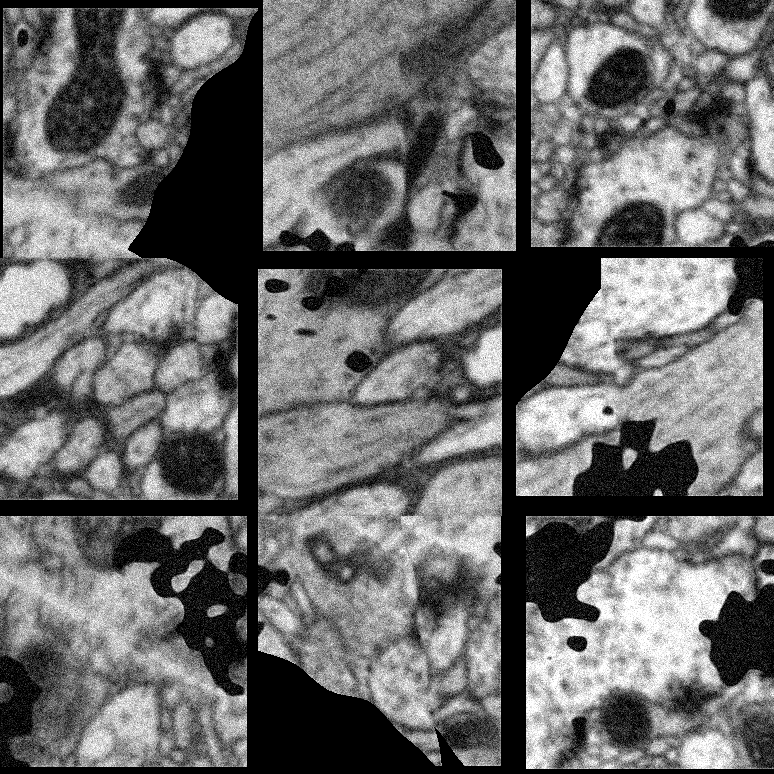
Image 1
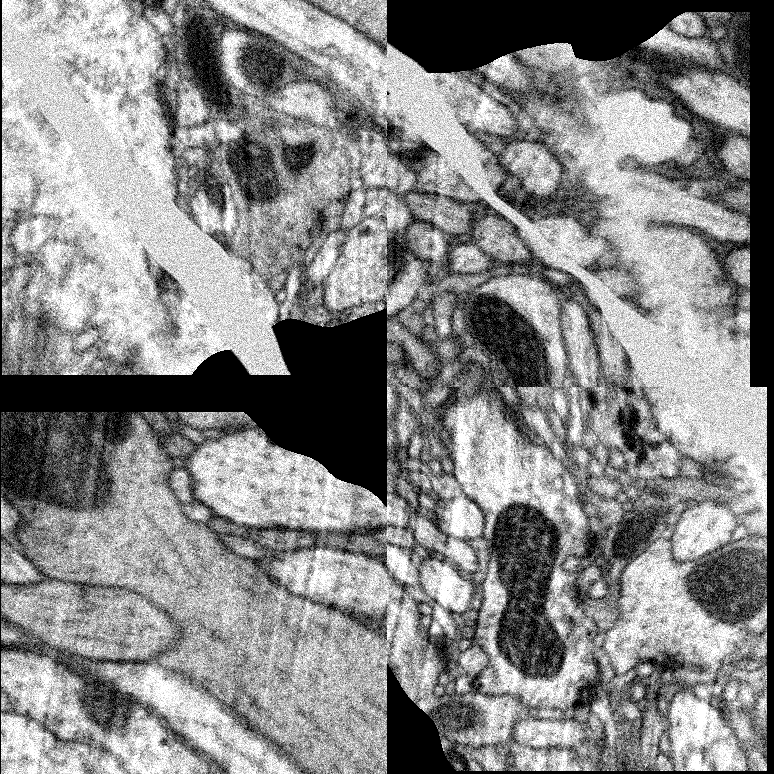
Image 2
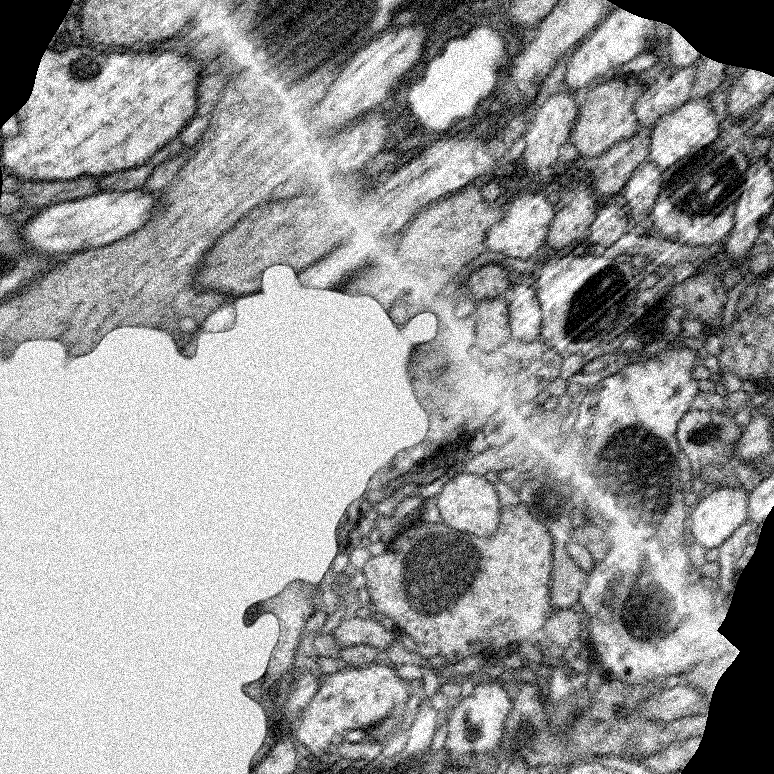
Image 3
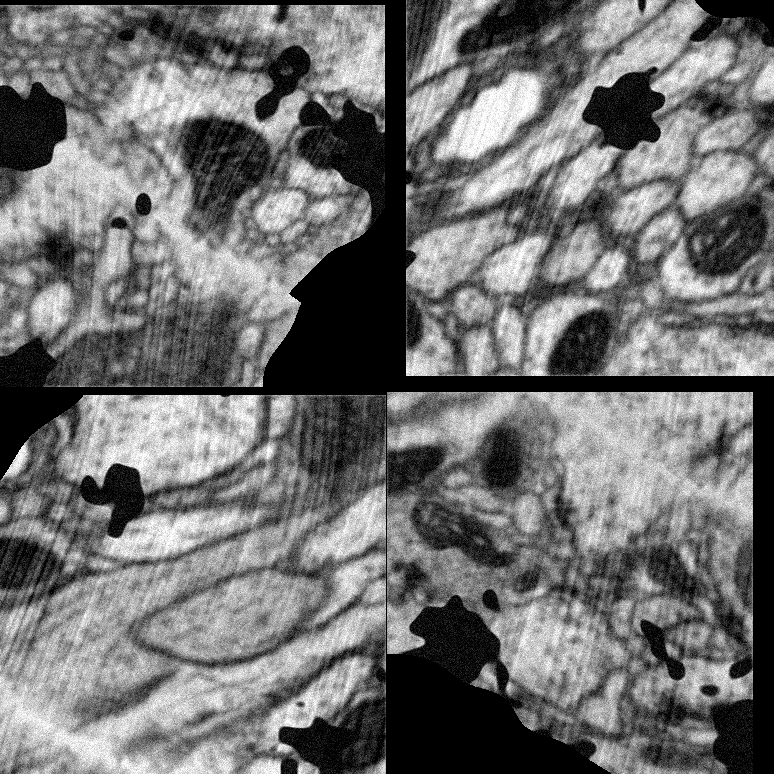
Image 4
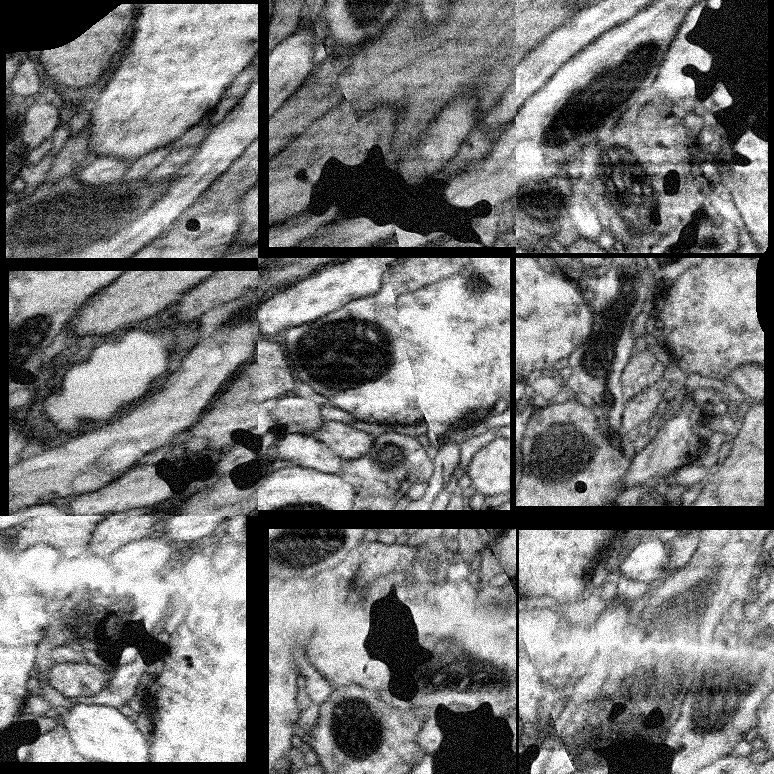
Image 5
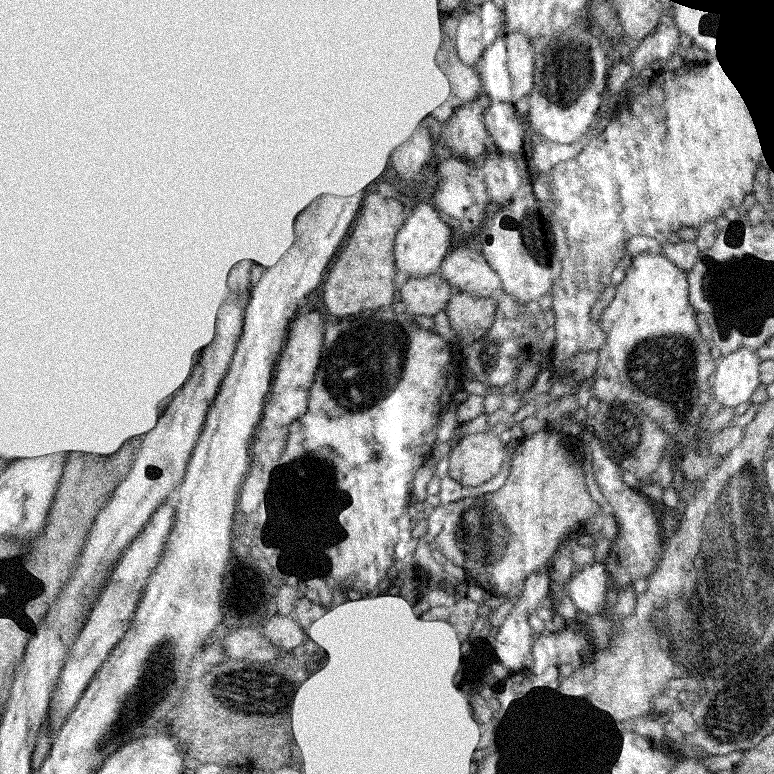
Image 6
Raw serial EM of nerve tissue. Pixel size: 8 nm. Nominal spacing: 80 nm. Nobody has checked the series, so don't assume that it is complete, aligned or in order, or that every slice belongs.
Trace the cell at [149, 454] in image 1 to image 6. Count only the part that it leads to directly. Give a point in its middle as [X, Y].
[507, 127]

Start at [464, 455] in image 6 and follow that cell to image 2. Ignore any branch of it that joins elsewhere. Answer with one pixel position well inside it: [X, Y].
[703, 529]

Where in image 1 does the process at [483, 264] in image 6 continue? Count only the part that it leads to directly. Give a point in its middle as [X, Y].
[551, 81]

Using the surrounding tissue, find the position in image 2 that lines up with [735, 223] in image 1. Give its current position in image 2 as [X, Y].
[433, 503]

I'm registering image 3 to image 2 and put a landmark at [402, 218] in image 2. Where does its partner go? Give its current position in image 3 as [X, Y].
[664, 151]

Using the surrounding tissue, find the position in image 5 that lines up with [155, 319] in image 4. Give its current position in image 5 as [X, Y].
[604, 671]

